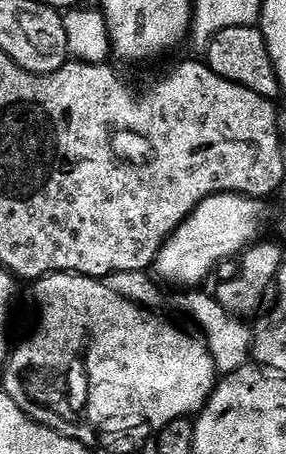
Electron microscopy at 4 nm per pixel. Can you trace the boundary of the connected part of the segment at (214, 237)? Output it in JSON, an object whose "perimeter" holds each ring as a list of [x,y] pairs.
{"perimeter":[[[212,194],[204,198],[163,244],[155,263],[156,277],[173,286],[200,287],[200,282],[212,275],[220,262],[236,259],[258,241],[261,206],[258,199],[243,194]]]}

